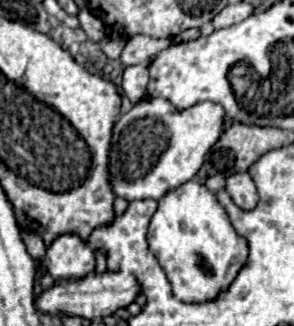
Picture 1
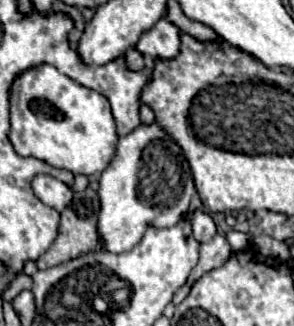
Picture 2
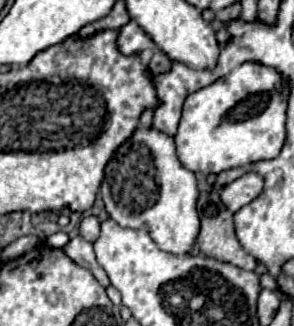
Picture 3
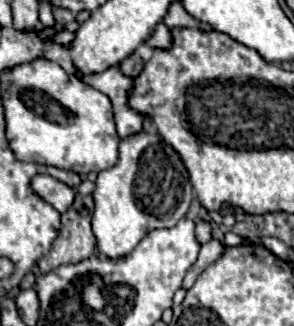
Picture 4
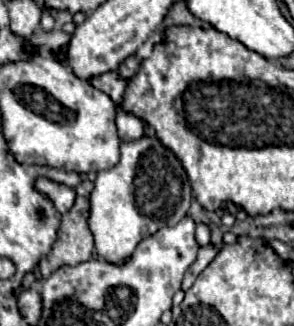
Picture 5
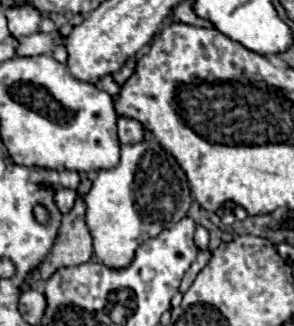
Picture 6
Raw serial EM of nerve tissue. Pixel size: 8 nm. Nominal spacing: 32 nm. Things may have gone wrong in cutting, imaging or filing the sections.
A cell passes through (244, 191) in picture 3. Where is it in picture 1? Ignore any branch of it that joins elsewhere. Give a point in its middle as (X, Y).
(241, 187)

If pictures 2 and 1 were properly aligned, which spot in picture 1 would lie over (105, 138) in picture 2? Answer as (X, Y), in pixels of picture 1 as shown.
(168, 207)

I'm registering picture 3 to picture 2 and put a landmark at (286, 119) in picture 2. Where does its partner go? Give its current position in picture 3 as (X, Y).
(7, 119)

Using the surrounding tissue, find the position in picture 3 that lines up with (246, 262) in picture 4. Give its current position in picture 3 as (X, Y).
(47, 262)

